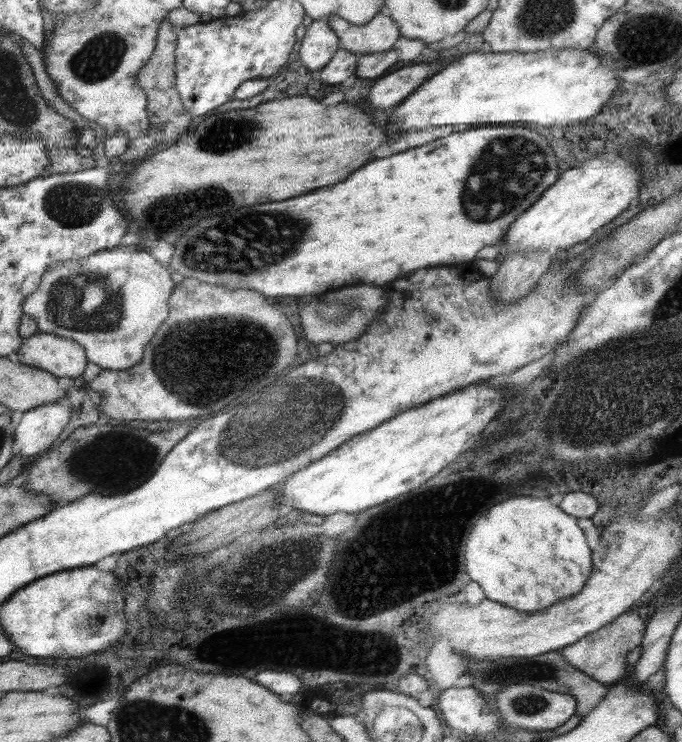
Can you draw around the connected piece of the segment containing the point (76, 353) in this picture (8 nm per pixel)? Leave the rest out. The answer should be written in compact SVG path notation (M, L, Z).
M53 333L28 336L16 355L21 364L45 370L57 379L67 377L77 382L87 364L87 355L80 343Z

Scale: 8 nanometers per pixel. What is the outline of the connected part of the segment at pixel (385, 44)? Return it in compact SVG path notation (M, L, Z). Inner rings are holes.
M384 12L375 13L371 21L359 26L339 15L329 15L324 21L335 31L339 47L358 55L389 50L400 34L396 23Z

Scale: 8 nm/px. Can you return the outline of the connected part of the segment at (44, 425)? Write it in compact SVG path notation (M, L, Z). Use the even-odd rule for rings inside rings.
M59 399L22 413L16 428L16 443L22 460L47 449L61 434L71 416L71 405Z

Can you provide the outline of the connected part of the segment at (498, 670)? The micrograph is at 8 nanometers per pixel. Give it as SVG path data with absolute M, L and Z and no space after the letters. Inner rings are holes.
M549 651L531 658L521 657L509 657L499 658L497 662L485 662L485 660L473 660L472 658L463 658L464 663L467 660L471 660L469 664L469 670L467 674L473 676L473 688L475 690L481 690L479 692L485 699L487 699L492 706L494 700L494 694L502 689L503 686L509 683L525 683L530 685L537 685L543 688L543 690L549 692L557 692L561 694L571 694L576 699L576 714L580 720L585 715L592 712L593 708L596 708L602 701L602 698L608 694L608 686L597 682L596 679L592 679L589 675L577 670L573 665L563 658L562 654L558 651Z

